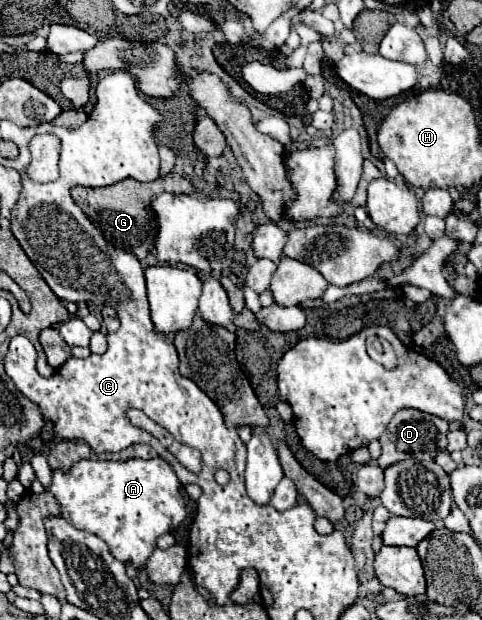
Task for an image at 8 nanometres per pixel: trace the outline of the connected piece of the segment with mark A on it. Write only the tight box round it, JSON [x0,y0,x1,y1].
[48,458,186,568]

